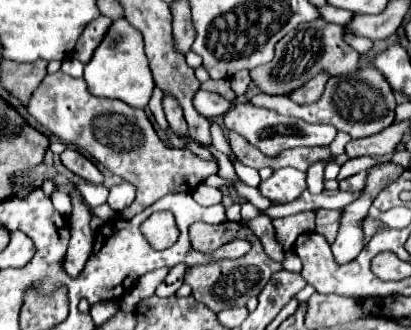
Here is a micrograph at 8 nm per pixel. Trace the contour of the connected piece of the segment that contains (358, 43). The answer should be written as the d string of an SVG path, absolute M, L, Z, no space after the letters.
M345 28L345 42L347 44L351 44L357 52L361 52L363 56L365 54L369 54L371 50L373 50L373 42L369 40L369 38L359 38L359 36L353 36L353 34L349 34L349 30Z

